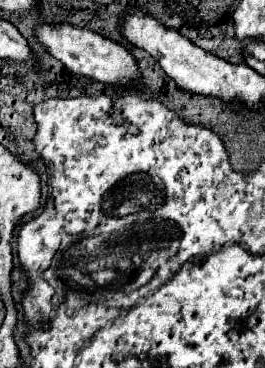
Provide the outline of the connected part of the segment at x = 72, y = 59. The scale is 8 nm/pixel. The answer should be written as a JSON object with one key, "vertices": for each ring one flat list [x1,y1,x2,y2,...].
{"vertices":[[41,22,35,26,35,38,53,58,63,62,65,68,69,68,71,72,89,76,97,82,111,82,111,84,127,86,135,80,139,80,139,76,141,76,137,70,135,58,131,56,131,52,125,46,121,46,121,44,117,44,117,42,113,42,93,30,77,28,67,22,61,22,61,24]]}

